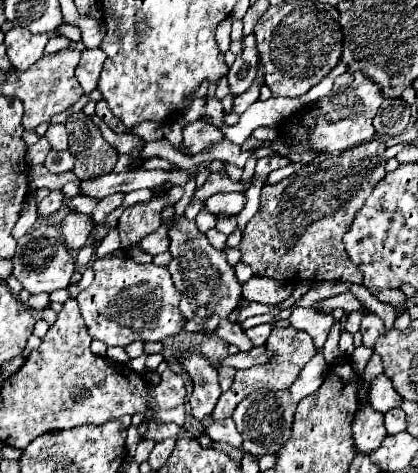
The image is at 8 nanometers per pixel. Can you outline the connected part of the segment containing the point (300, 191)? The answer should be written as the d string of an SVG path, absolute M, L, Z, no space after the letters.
M381 141L359 143L357 147L345 149L337 155L323 155L315 161L303 165L295 175L283 179L277 185L265 185L261 189L261 203L255 217L245 225L243 237L239 243L241 261L253 269L255 275L277 279L277 281L315 281L321 275L321 281L349 281L361 283L363 275L349 261L349 255L343 249L341 237L351 227L355 213L363 207L365 199L371 195L375 183L385 175L385 145Z

